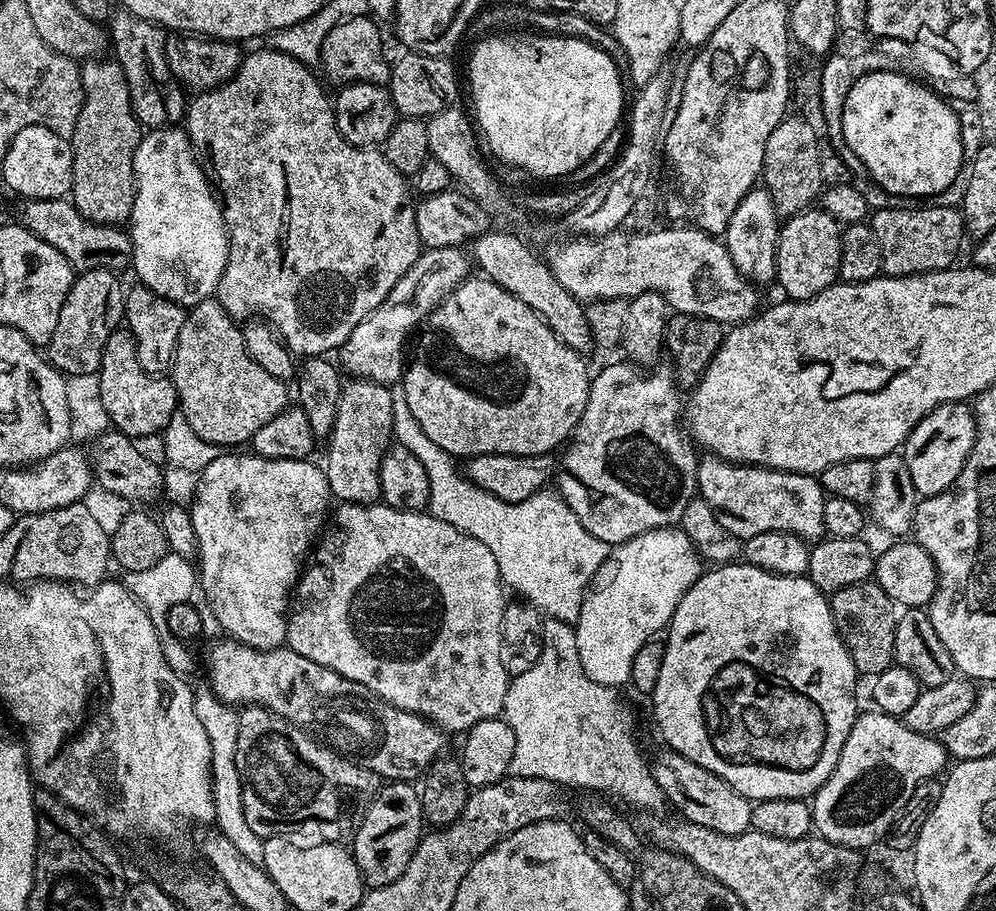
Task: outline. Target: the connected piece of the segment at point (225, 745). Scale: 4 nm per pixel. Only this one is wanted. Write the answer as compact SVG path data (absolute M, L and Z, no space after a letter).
M204 686L201 692L195 693L194 714L198 714L198 722L202 722L206 730L206 738L209 739L210 758L212 759L212 797L216 807L215 823L218 831L234 846L238 846L242 858L250 858L250 862L263 865L264 862L264 840L254 830L250 830L249 824L244 820L244 803L242 802L242 786L238 774L238 722L240 712L233 705L222 702L214 695L212 689Z

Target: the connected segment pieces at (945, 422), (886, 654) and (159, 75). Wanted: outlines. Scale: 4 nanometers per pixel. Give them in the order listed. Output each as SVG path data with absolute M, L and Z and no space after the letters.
M964 402L939 404L937 408L930 410L912 427L911 434L908 435L908 439L902 445L902 455L906 466L910 466L910 478L914 481L917 497L923 498L942 494L942 490L946 490L956 481L958 474L962 474L962 466L966 466L966 458L970 458L970 450L974 446L975 437L976 414Z
M875 582L846 586L831 593L832 617L838 634L861 677L874 678L894 664L894 630L898 608Z
M116 10L107 21L106 31L111 51L116 51L114 59L122 66L122 74L126 74L132 112L138 123L148 130L179 125L186 116L186 92L174 74L170 74L170 66L166 62L168 36L165 29L146 18L138 18L138 14L133 12Z

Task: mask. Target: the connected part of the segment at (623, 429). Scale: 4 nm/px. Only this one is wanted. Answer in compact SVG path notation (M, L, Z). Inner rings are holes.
M623 363L608 364L597 376L595 373L591 377L588 386L586 410L582 410L582 418L576 423L576 431L572 433L566 447L563 449L563 452L565 451L564 457L562 455L559 457L558 471L554 476L554 484L557 484L555 487L558 489L558 495L566 502L566 506L570 506L570 510L578 518L578 522L582 522L582 526L586 526L586 530L590 530L590 534L594 534L594 538L598 538L609 546L626 543L626 541L636 538L640 534L646 534L647 531L656 531L659 528L670 528L679 525L686 506L698 494L696 486L698 452L693 441L689 439L682 427L682 400L680 404L682 392L676 386L675 375L667 367L664 367L665 369L657 367L655 370L641 370L631 363Z

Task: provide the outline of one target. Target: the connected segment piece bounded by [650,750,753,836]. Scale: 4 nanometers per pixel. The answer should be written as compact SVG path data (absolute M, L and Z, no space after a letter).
M671 750L663 751L657 754L656 761L651 761L652 777L656 779L662 790L665 801L669 805L673 804L680 811L677 813L683 819L689 820L692 824L698 826L706 826L706 830L714 830L718 834L730 834L731 836L737 836L751 829L753 801L746 799L742 794L738 794L738 790L731 788L722 778L718 778L710 770L690 762L682 754Z

